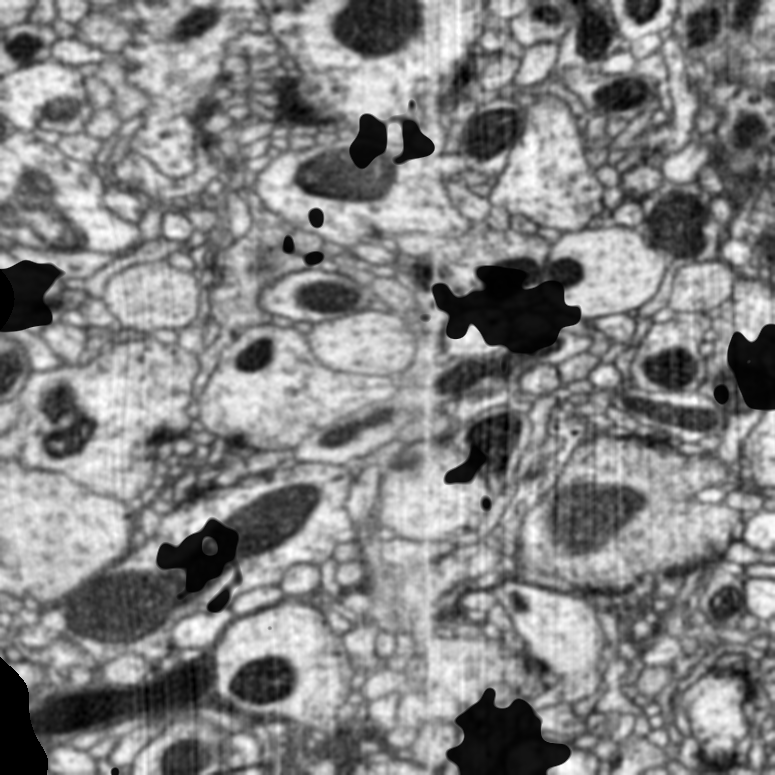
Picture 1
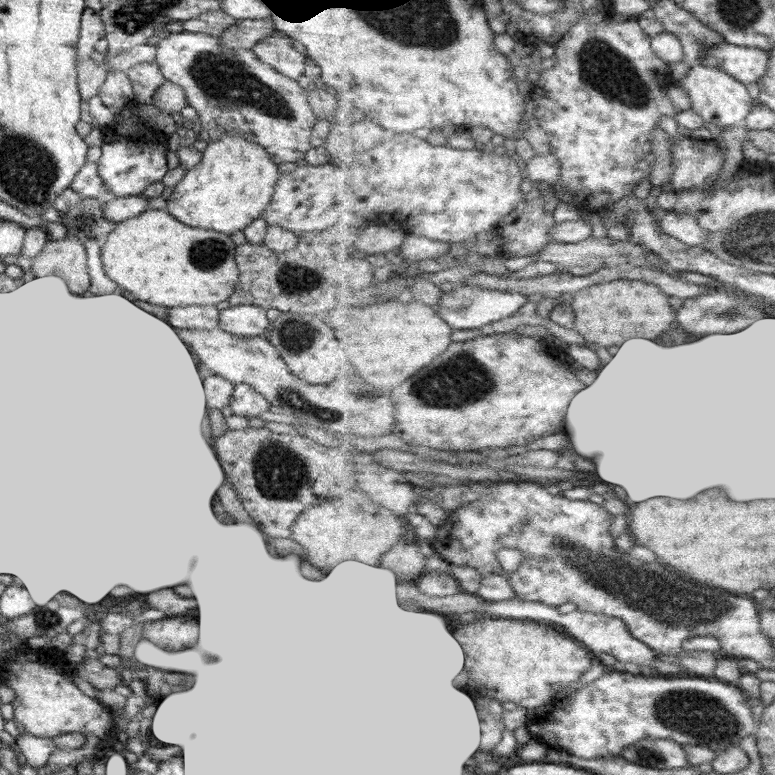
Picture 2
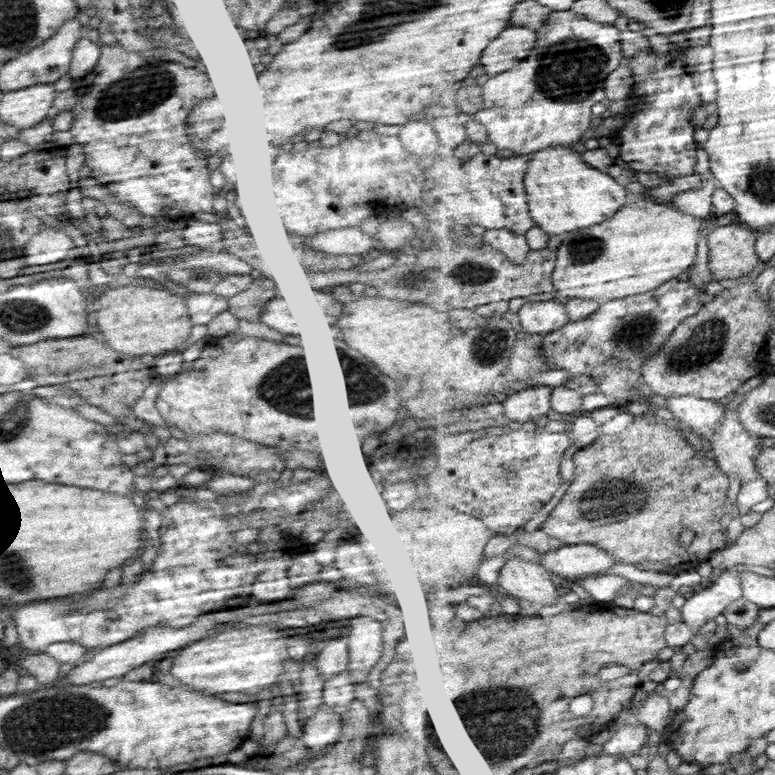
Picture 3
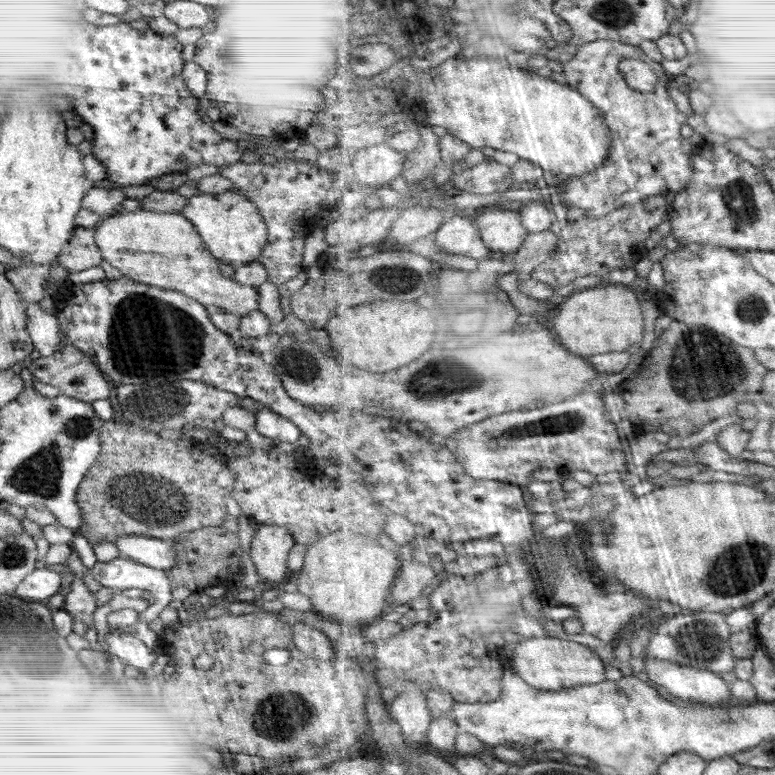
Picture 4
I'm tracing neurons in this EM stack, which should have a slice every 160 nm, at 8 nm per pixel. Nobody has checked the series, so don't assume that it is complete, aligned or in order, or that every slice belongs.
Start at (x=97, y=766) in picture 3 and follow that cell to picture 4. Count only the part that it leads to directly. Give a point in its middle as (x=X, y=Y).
(x=687, y=768)

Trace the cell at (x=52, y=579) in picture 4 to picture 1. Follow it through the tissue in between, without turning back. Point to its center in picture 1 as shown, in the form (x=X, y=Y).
(x=765, y=598)

